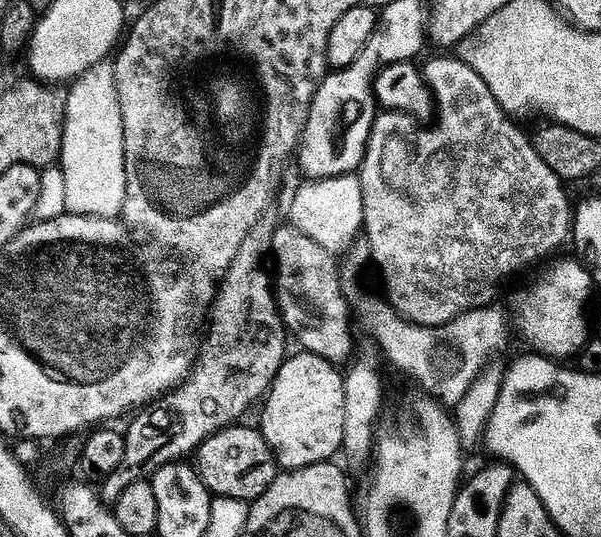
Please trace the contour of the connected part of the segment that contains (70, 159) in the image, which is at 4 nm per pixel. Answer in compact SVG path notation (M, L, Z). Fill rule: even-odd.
M108 60L100 62L95 68L88 70L75 86L76 98L70 96L66 100L64 146L59 159L66 180L66 202L71 213L83 214L85 218L116 220L123 215L126 188L129 184L124 167L124 125L116 86L115 65Z

